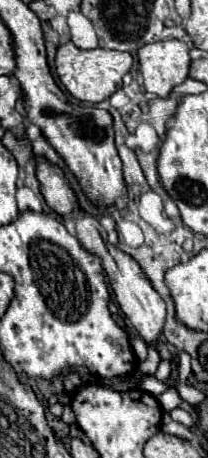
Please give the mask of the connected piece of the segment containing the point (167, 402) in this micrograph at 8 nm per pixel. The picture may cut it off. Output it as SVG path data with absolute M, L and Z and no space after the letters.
M169 385L169 387L167 387L167 391L163 391L163 393L157 397L157 401L159 401L159 403L161 403L161 407L165 409L165 413L169 413L169 411L171 411L171 409L175 409L175 407L179 407L181 397L179 397L179 393L177 393L177 387Z

